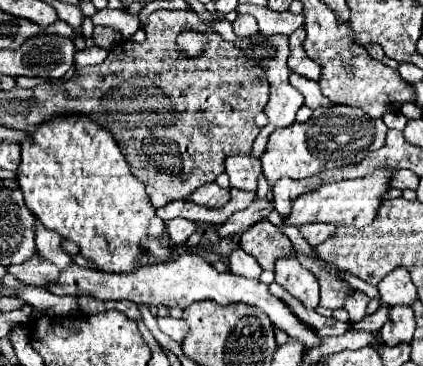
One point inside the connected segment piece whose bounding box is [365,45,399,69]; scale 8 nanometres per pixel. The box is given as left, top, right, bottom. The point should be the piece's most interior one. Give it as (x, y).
(375, 51)

